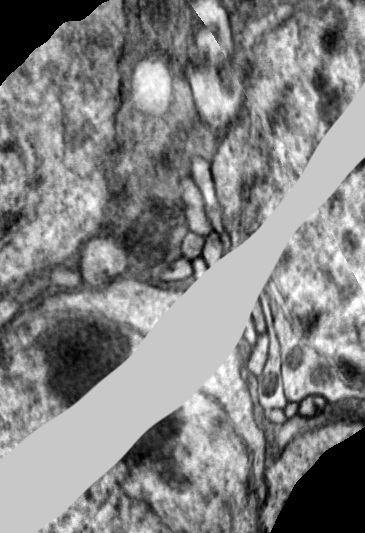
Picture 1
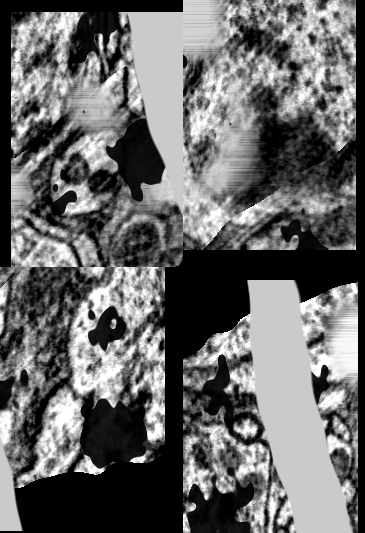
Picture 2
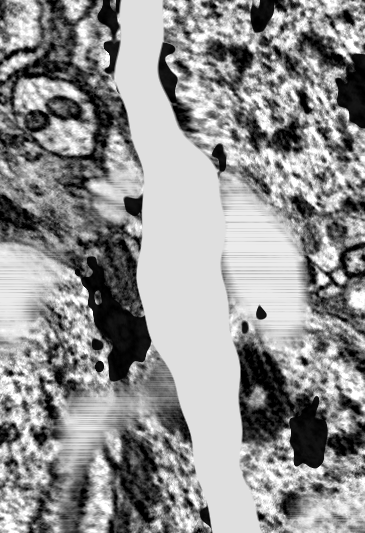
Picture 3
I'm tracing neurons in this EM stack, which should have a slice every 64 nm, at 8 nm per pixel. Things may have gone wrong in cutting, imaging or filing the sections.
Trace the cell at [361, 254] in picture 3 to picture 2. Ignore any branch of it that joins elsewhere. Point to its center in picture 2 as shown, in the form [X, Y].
[248, 427]

